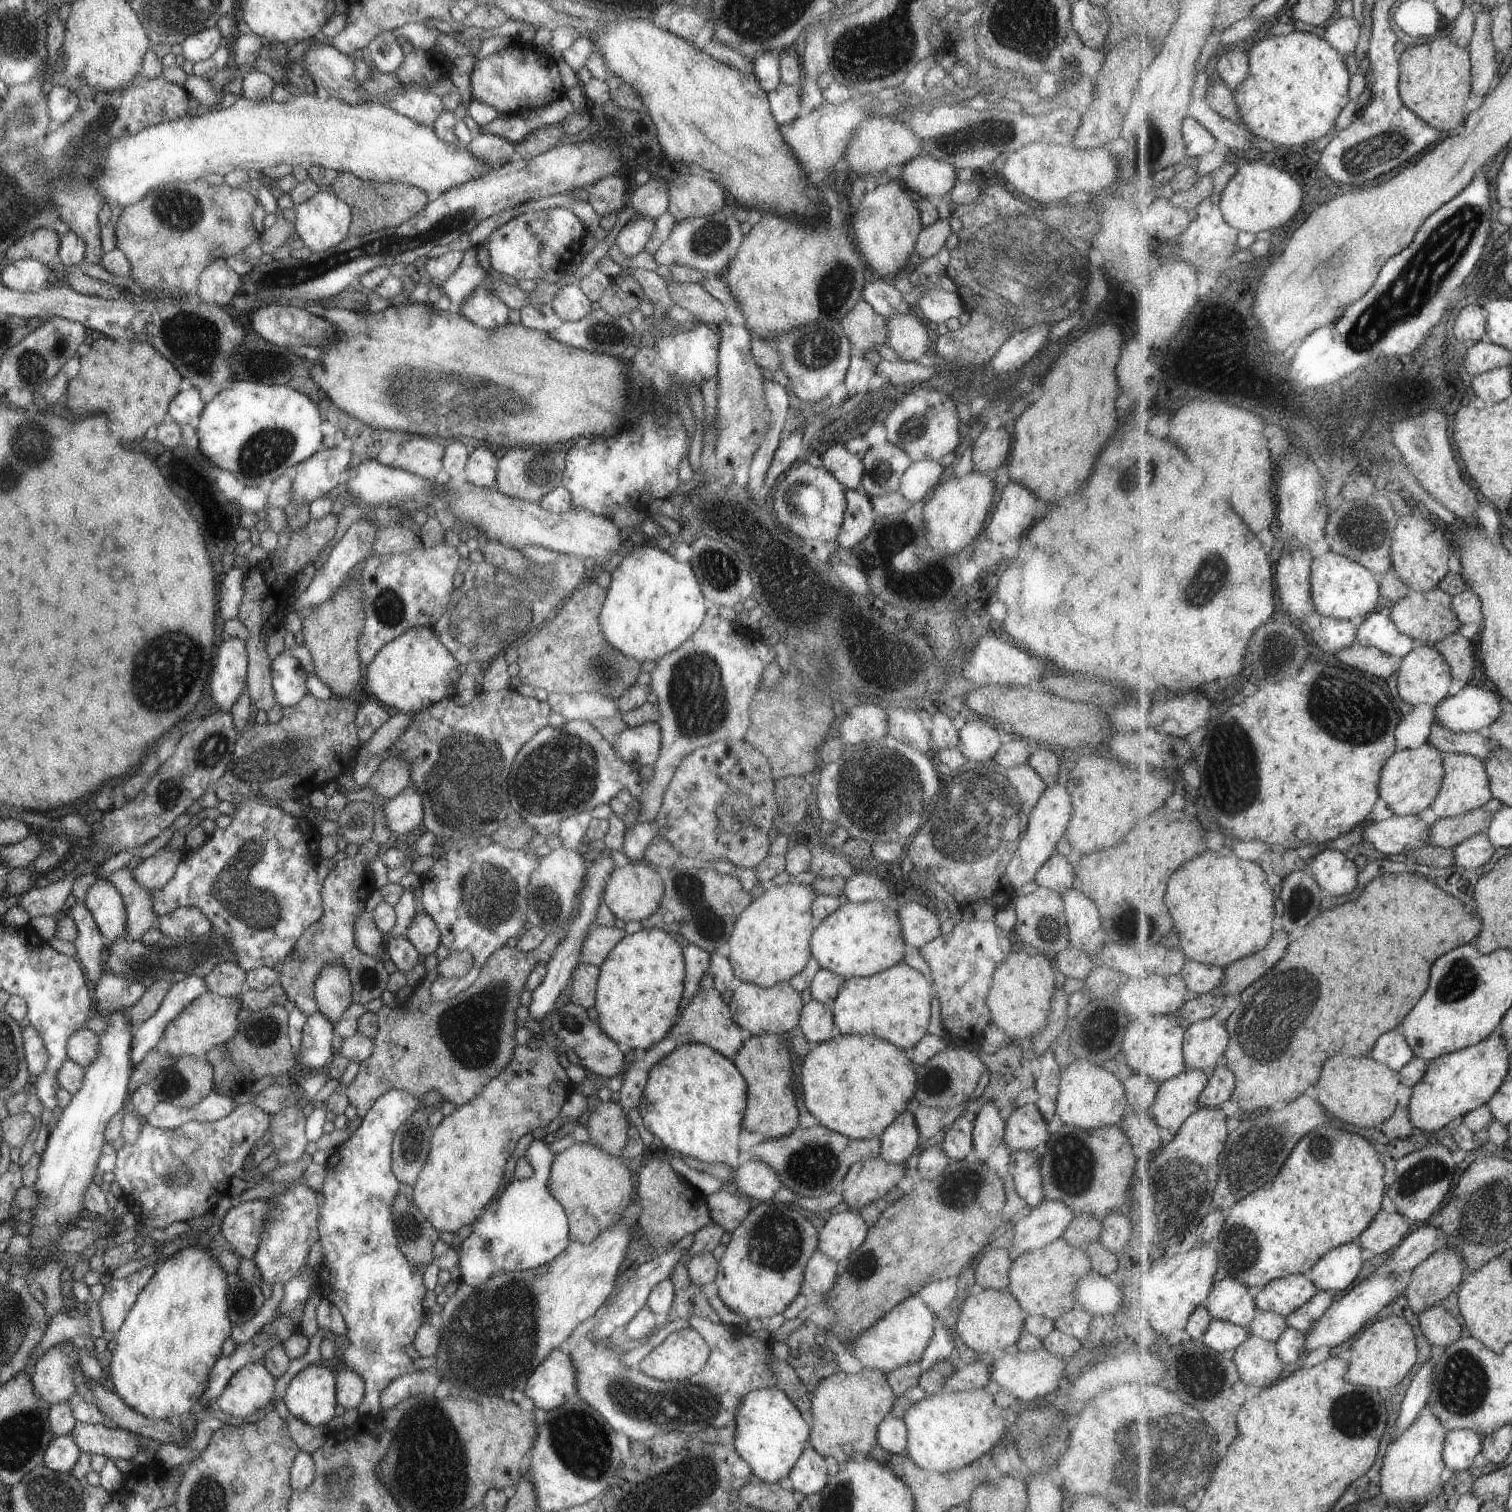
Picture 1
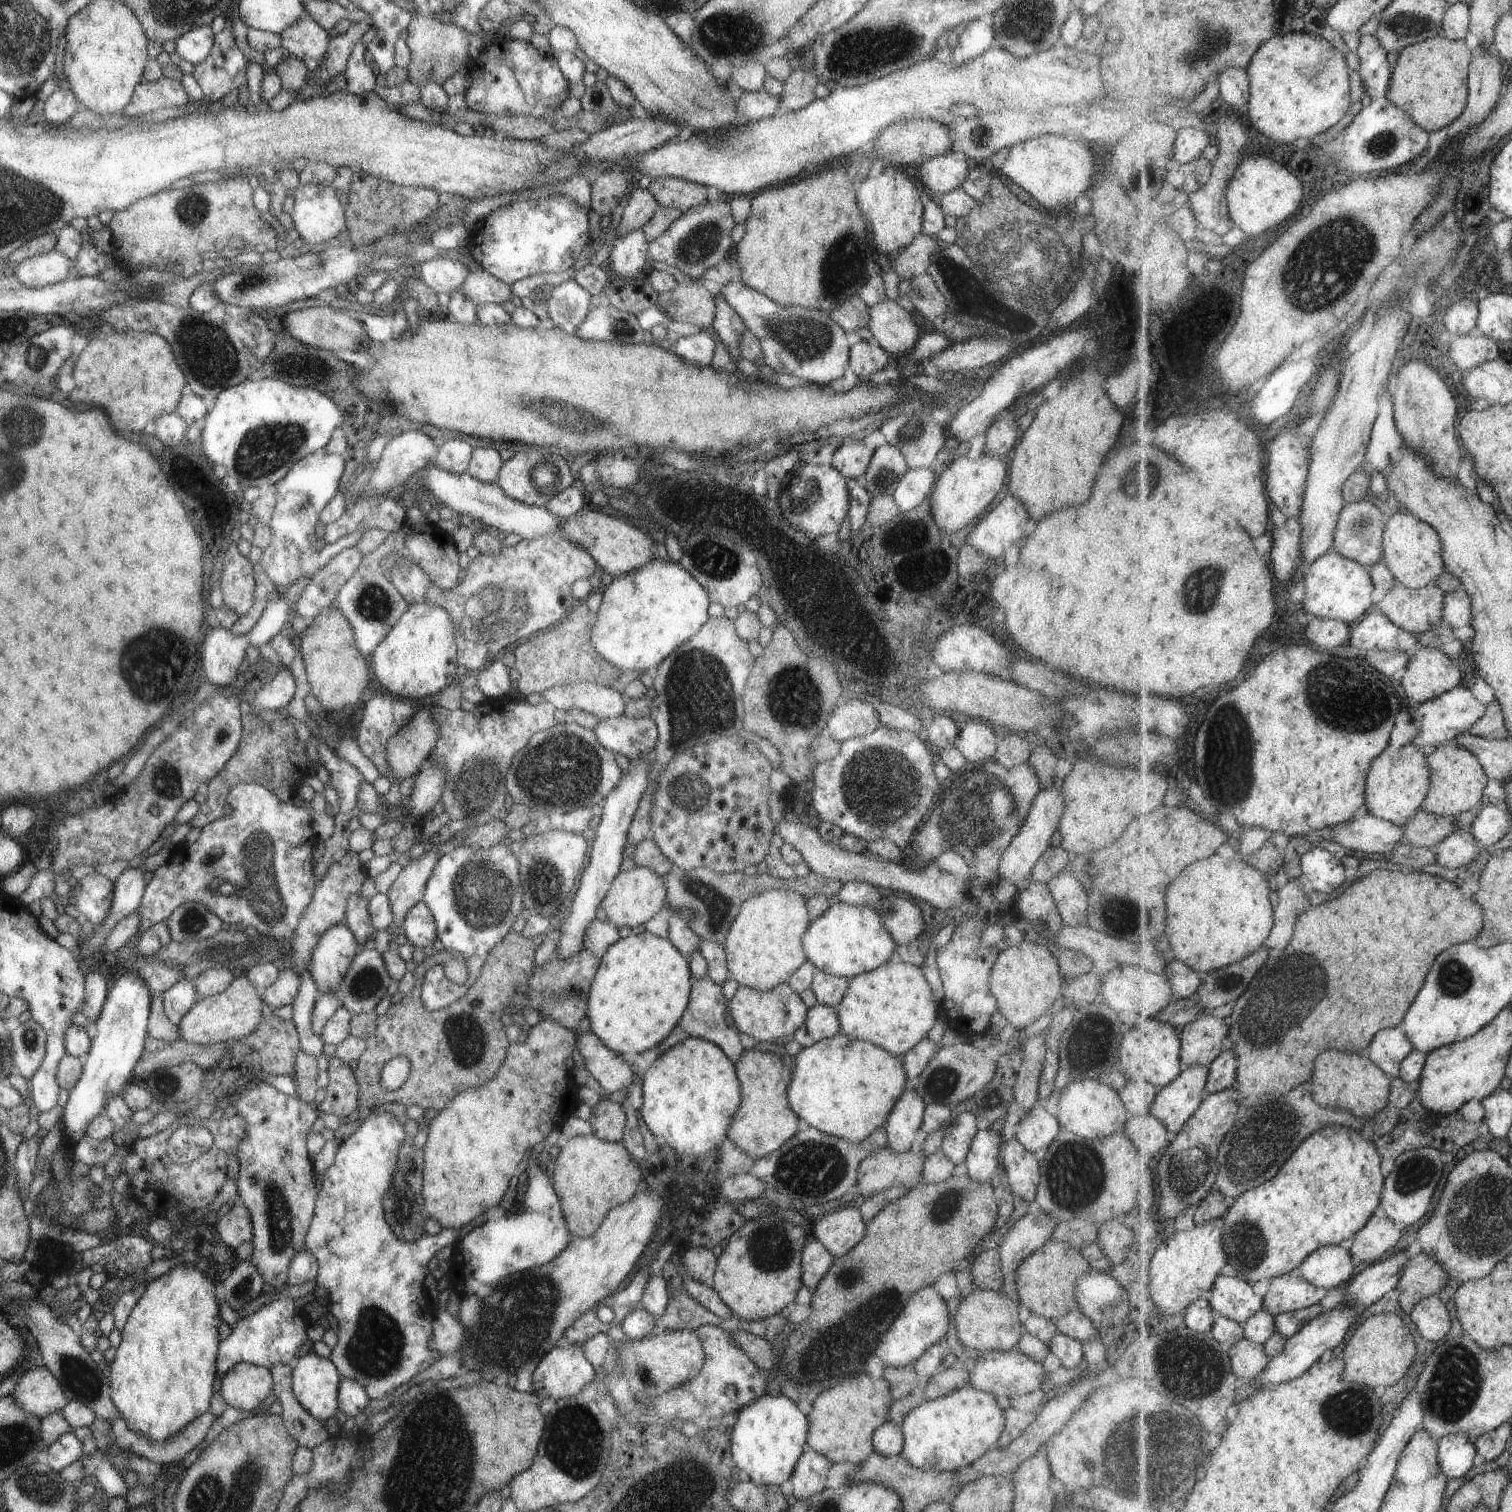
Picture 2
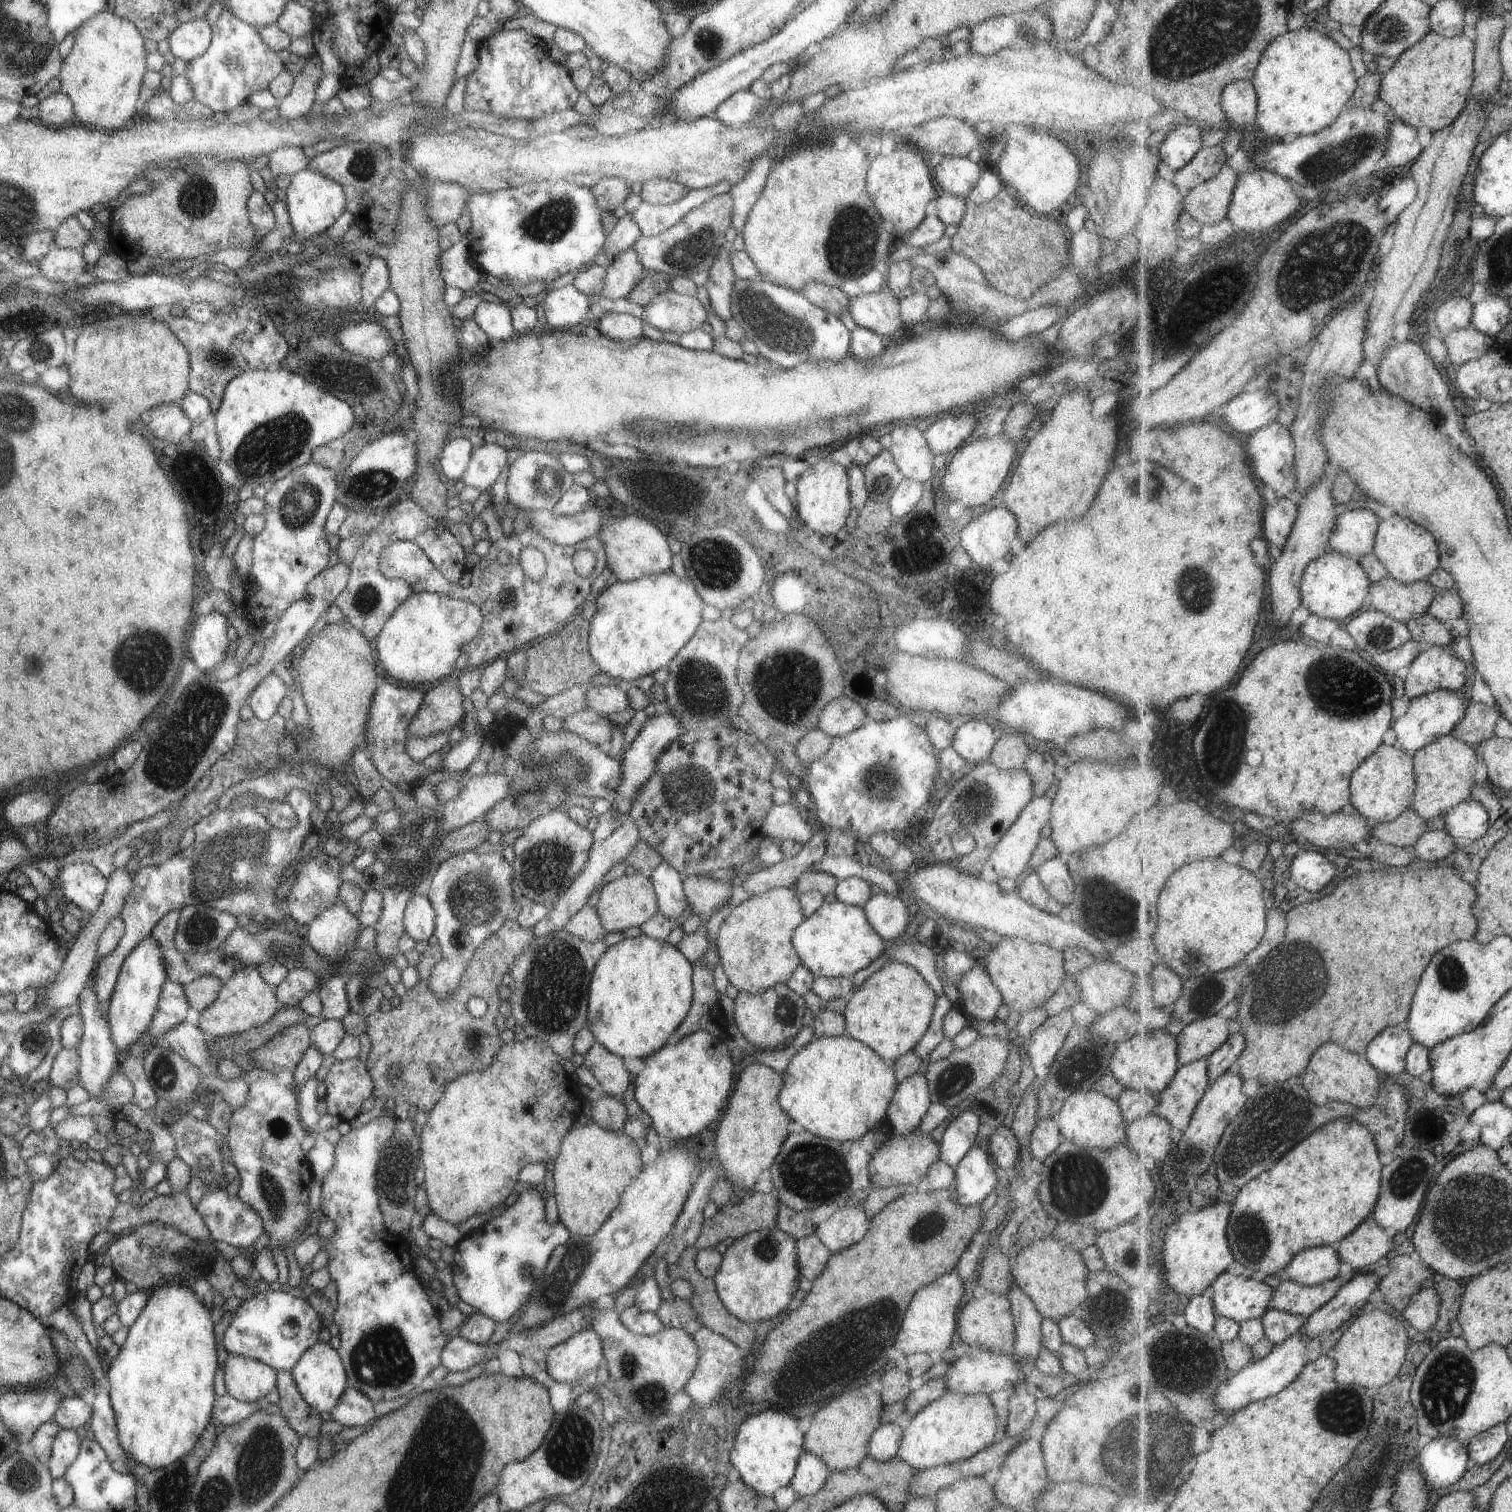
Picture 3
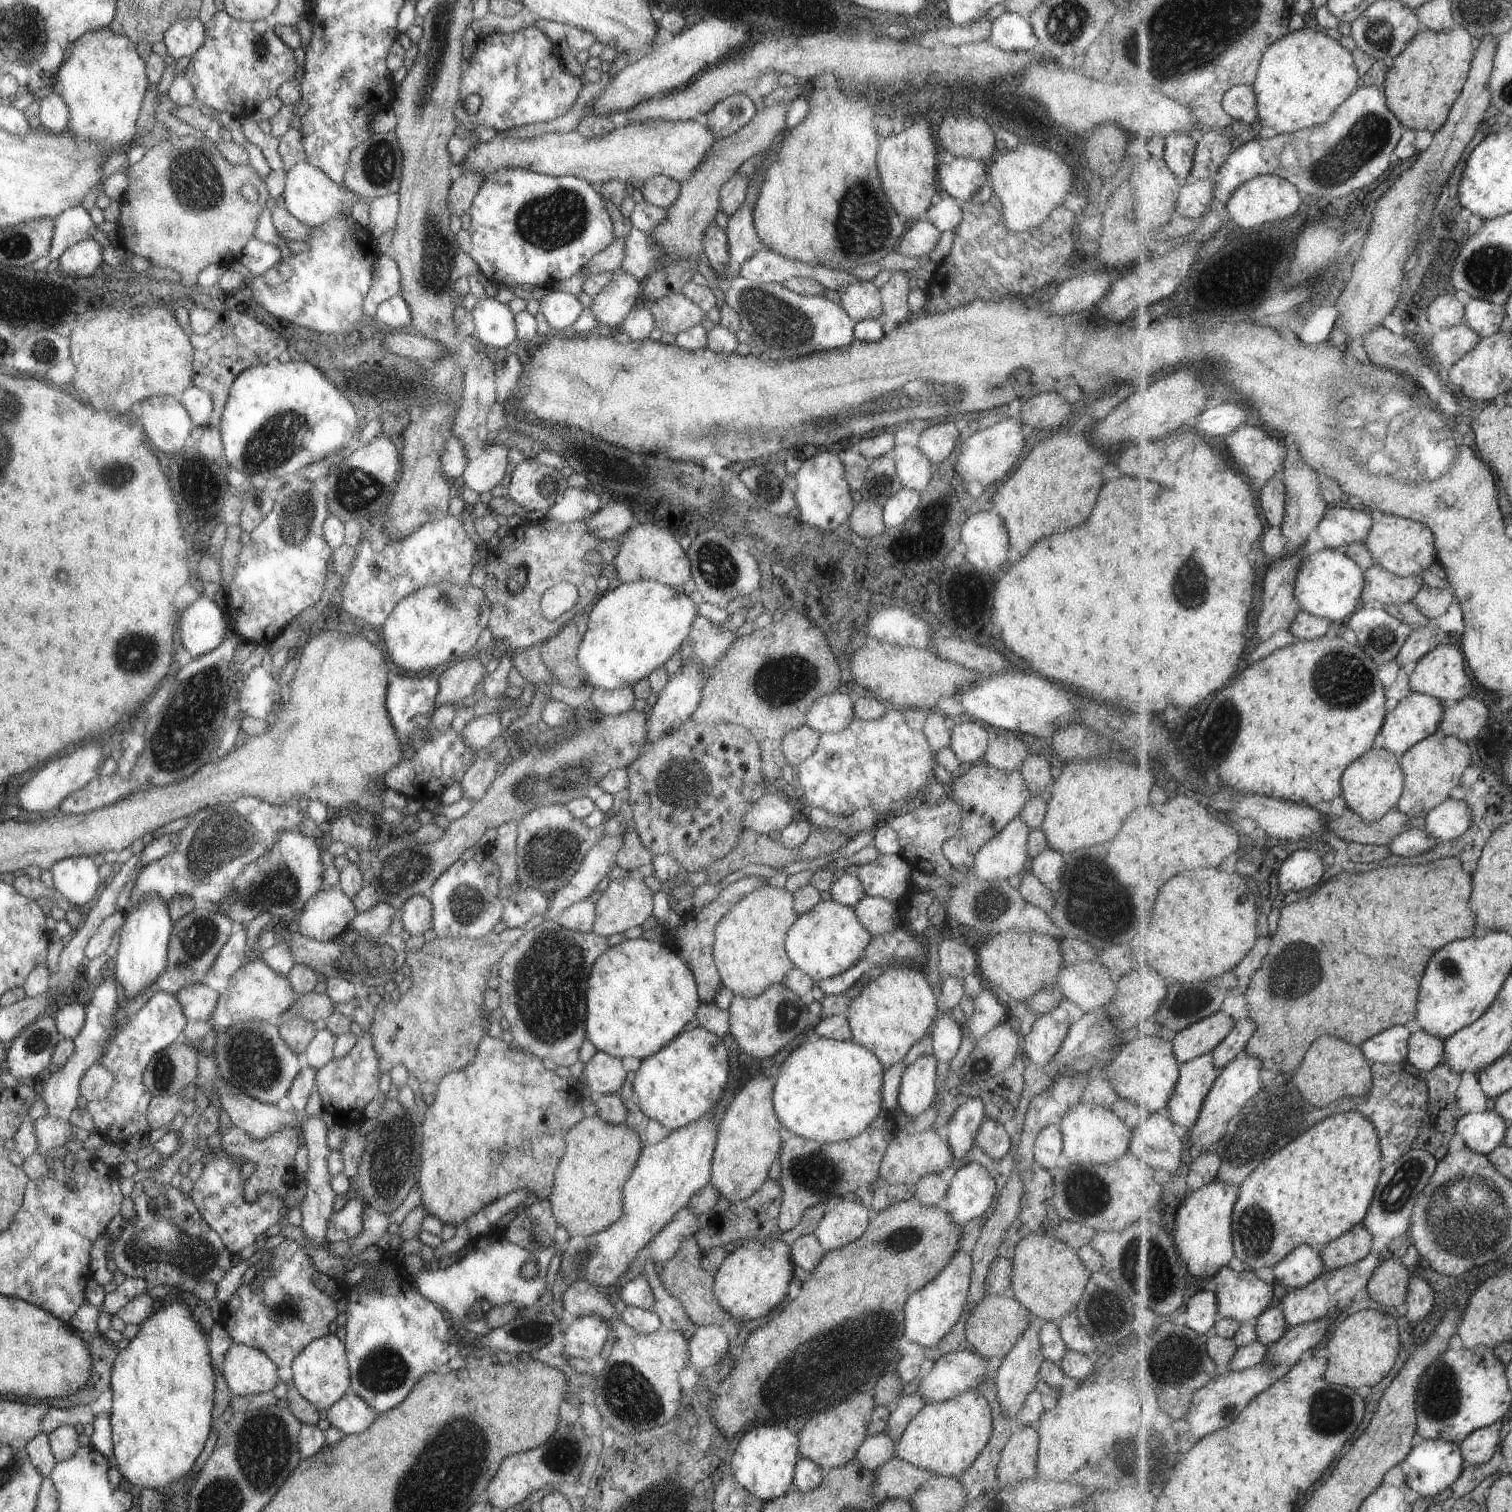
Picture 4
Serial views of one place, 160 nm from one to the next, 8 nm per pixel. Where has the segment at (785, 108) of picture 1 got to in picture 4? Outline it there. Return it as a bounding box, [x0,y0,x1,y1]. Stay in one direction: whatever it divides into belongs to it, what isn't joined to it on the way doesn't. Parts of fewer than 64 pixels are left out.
[701,92,755,139]

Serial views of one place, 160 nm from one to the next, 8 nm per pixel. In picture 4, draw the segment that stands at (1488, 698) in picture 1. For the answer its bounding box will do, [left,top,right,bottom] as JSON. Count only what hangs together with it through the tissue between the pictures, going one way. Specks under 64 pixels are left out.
[1380,693,1445,757]

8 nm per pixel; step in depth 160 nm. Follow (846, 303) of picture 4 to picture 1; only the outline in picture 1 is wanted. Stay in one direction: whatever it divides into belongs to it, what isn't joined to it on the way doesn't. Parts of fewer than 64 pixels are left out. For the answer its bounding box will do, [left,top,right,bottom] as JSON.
[886,315,932,363]

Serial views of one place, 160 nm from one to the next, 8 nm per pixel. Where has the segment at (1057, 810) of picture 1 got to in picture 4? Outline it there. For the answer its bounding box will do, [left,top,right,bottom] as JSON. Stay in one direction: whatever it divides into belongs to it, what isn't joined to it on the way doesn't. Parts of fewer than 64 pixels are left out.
[969,815,1030,881]

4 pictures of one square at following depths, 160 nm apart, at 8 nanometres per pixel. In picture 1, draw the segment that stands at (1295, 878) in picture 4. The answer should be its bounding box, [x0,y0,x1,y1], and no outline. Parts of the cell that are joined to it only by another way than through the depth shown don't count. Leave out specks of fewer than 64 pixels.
[1309,848,1360,896]

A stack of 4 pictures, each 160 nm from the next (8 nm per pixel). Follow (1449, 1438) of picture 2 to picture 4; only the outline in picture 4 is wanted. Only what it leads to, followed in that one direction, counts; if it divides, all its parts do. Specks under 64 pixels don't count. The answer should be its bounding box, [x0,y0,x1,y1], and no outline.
[1401,1439,1467,1496]

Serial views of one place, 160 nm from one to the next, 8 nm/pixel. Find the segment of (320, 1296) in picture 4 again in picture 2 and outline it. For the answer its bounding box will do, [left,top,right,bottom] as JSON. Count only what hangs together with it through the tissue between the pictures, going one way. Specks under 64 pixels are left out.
[216,1298,309,1378]

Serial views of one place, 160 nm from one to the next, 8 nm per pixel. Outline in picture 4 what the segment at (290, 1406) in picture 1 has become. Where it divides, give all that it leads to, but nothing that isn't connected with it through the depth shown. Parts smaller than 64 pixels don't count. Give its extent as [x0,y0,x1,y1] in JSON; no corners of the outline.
[290,1333,348,1411]

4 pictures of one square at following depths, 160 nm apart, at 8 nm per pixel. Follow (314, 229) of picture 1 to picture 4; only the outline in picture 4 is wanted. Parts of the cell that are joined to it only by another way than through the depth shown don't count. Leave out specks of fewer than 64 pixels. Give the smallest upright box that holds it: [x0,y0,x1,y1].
[280,163,360,227]

